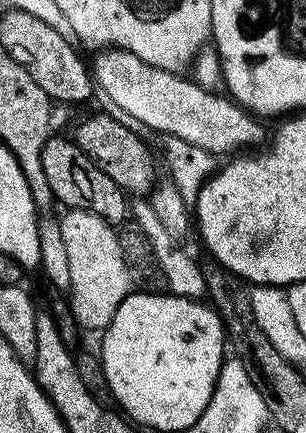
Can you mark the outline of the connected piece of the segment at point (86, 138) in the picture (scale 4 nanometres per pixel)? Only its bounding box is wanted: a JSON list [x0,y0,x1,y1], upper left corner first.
[74,112,156,196]

